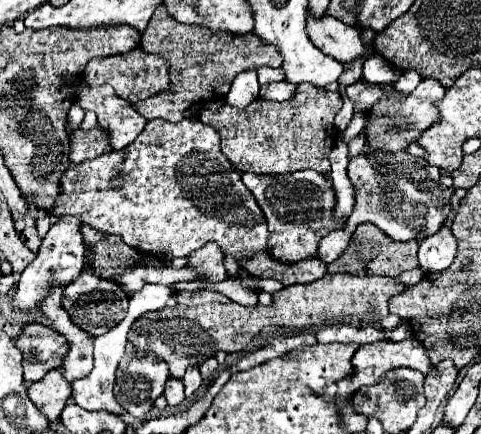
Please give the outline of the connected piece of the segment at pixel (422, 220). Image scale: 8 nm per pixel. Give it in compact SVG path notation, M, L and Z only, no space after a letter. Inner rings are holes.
M365 147L357 157L351 157L347 177L355 189L353 213L349 215L345 229L333 231L333 235L325 237L319 243L319 257L325 263L335 261L343 253L343 247L347 247L349 243L351 231L355 231L359 223L369 221L383 229L383 233L387 233L391 239L409 241L419 233L433 235L435 231L439 231L451 211L449 199L453 191L439 181L441 171L437 167L431 167L425 159L409 155L407 151L387 153L381 149Z

